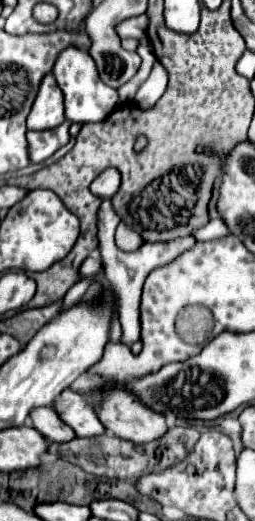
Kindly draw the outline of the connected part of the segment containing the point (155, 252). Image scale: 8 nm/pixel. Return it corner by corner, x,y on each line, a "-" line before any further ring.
103,202
99,212
97,212
97,238
99,238
99,254
101,254
101,266
103,266
103,276
109,284
109,288
117,294
117,302
119,302
119,322
121,322
121,344
133,344
139,340
141,334
141,324
139,324
139,300
141,300
141,288
143,282
147,278
147,274
171,260
175,260
181,252
185,252
195,244
195,240
191,236
185,238
177,238
168,242
144,242
137,252
121,252
115,246
113,240
113,232
120,223
117,212
113,210
111,202

